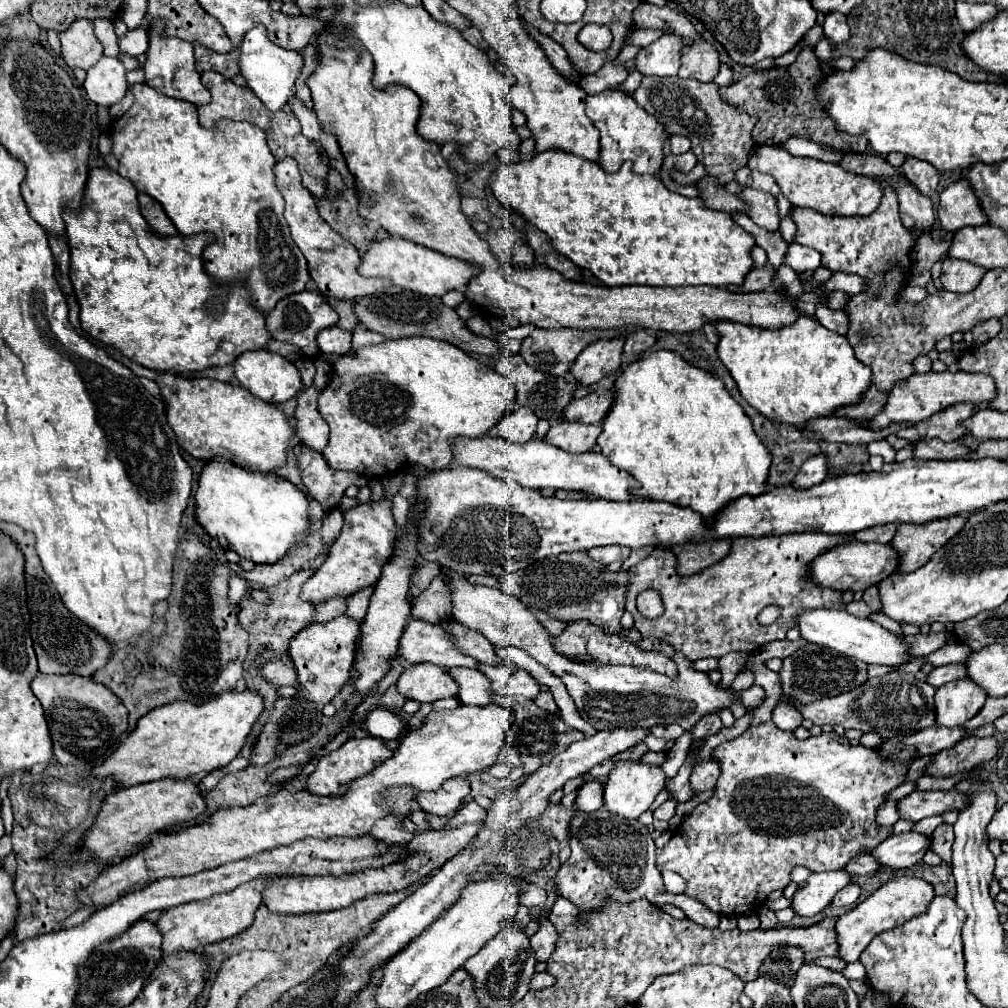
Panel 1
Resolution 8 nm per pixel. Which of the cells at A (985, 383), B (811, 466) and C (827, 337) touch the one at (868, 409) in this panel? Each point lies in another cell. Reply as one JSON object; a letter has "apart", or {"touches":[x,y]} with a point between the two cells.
{"A":{"touches":[881,411]},"B":"apart","C":{"touches":[854,404]}}

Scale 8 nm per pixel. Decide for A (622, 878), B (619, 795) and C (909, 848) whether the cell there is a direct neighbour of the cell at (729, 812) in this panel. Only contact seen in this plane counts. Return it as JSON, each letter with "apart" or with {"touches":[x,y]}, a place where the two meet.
{"A":{"touches":[702,903]},"B":"apart","C":{"touches":[882,841]}}

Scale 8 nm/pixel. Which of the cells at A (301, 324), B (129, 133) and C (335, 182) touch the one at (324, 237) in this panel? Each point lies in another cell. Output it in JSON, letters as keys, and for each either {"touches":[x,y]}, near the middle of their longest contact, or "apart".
{"A":{"touches":[321,293]},"B":{"touches":[287,223]},"C":{"touches":[334,229]}}

